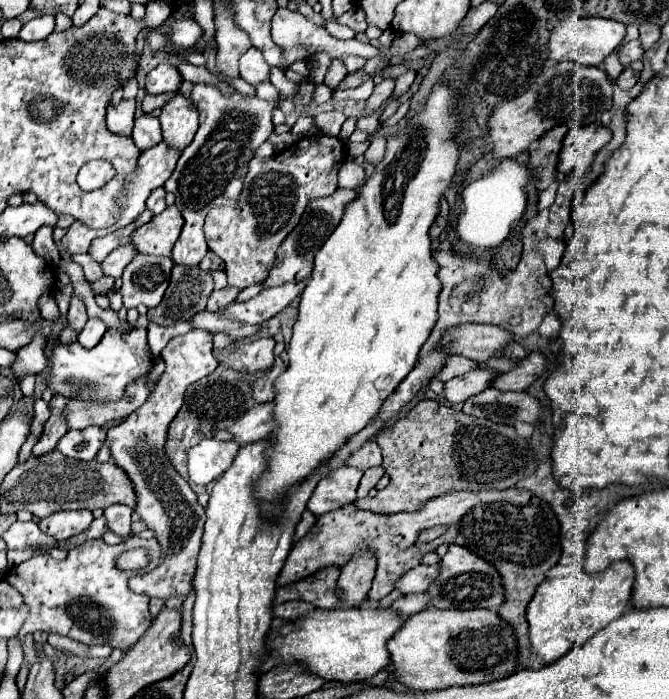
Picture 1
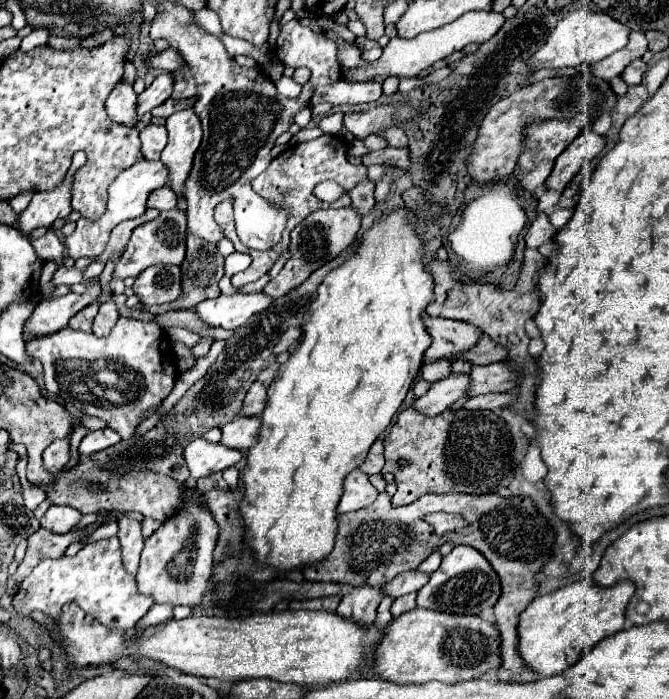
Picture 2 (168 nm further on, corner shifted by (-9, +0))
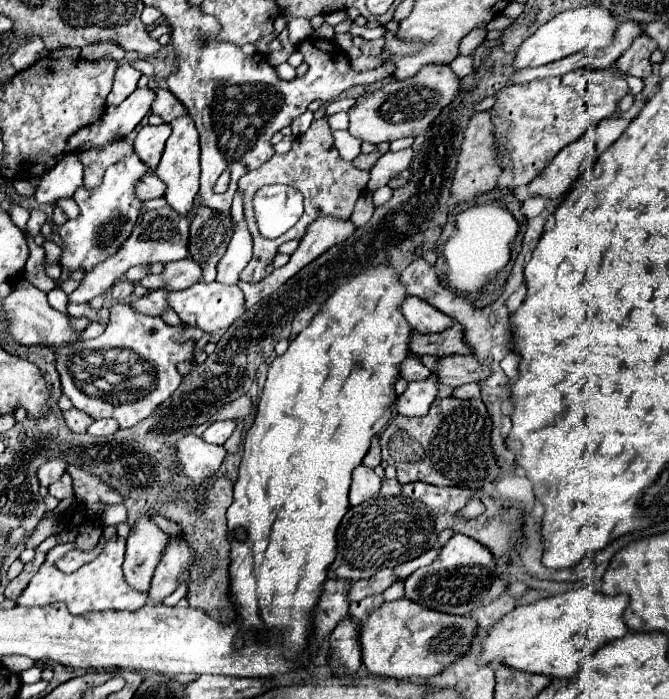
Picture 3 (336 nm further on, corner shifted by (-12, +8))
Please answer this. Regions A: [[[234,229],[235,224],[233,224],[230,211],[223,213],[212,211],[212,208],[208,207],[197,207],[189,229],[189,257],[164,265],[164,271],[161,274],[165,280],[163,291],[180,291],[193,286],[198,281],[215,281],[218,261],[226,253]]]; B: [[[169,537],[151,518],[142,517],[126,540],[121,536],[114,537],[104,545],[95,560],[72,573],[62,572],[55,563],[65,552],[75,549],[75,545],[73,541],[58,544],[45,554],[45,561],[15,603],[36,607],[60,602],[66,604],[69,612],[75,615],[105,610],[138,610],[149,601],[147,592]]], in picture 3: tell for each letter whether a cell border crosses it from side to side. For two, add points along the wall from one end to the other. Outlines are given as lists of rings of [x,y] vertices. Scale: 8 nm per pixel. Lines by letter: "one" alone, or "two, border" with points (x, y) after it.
A: two, border (189, 257), (192, 257), (199, 264), (201, 280)
B: two, border (125, 540), (122, 563), (123, 579), (139, 591), (146, 593)

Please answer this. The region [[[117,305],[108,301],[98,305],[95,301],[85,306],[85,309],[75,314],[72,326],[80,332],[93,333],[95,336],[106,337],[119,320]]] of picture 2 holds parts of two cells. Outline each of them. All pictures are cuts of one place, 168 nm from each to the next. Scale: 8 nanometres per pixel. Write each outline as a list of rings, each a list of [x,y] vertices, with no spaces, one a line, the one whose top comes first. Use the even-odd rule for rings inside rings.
[[[93,301],[91,304],[85,306],[85,309],[75,314],[72,326],[74,330],[80,332],[92,333],[92,325],[95,315],[98,313],[98,304]]]
[[[113,301],[98,305],[98,313],[94,318],[92,333],[99,338],[109,336],[119,318],[117,305]]]

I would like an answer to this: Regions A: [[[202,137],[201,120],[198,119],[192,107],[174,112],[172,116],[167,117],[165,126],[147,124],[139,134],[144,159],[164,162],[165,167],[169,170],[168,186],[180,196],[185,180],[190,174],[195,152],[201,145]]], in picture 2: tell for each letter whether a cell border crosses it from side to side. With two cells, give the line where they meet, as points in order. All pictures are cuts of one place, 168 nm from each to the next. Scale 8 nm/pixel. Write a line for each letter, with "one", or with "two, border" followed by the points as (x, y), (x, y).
A: two, border (165, 125), (167, 142), (159, 156), (160, 159)

